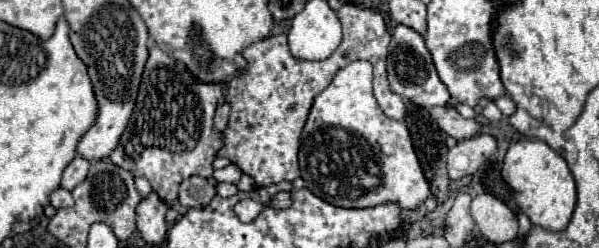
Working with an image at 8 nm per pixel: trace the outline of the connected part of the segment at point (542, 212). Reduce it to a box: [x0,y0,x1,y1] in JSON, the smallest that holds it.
[501,140,577,232]

